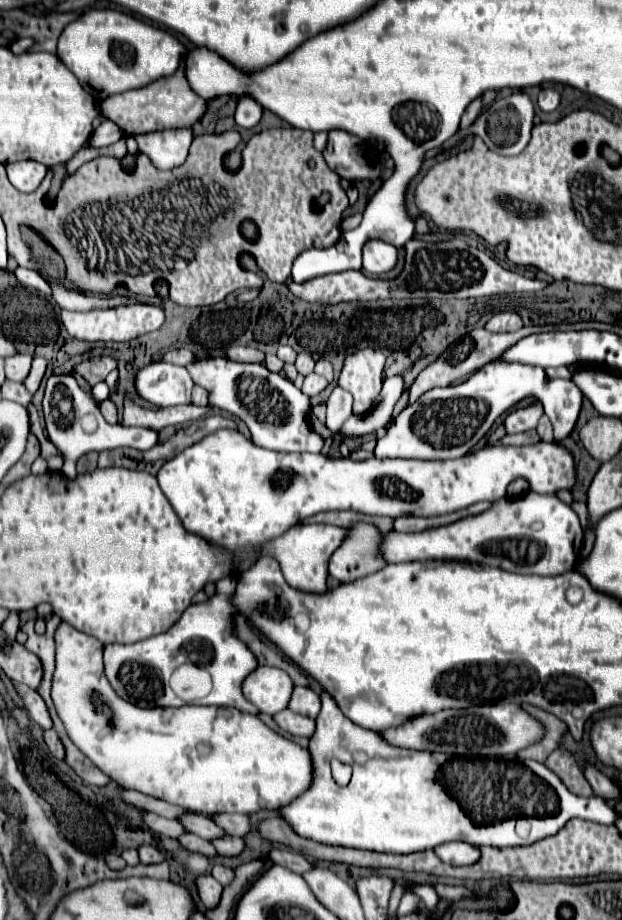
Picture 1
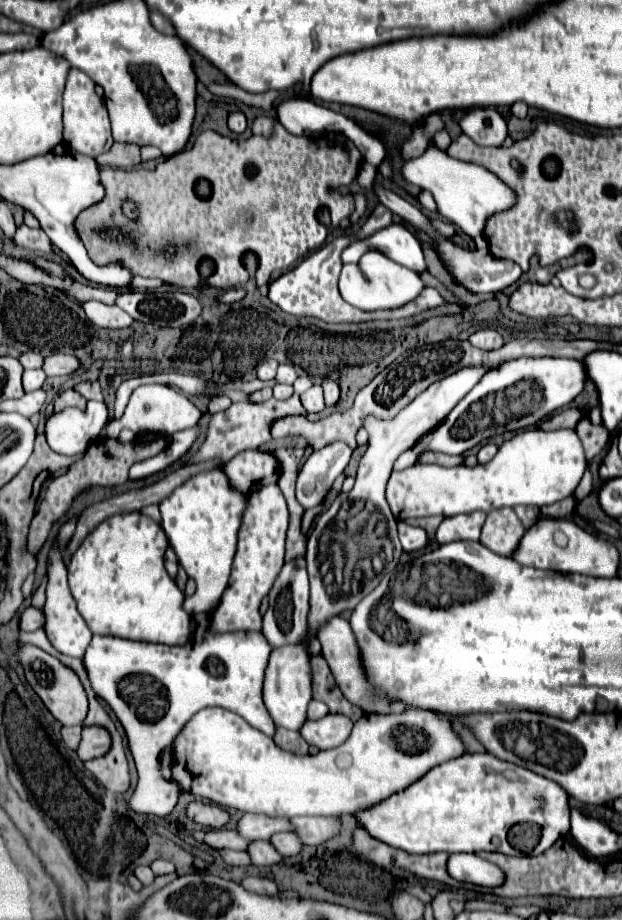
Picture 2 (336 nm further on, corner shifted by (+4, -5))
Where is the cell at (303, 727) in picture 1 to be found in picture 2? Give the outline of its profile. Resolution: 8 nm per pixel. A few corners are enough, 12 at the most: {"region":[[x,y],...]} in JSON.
{"region":[[343,714],[307,720],[303,740],[319,750],[341,746],[353,722]]}

